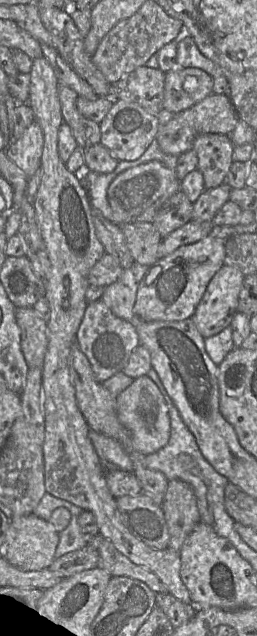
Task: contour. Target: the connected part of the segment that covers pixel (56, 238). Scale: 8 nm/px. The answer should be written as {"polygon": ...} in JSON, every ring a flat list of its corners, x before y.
{"polygon":[[44,56,33,59,29,75,28,104,44,137,41,180,32,204,51,262,50,273,45,279,45,298,49,303,50,317,47,321,48,347,42,371,45,489,57,498,91,511,102,536,110,540,131,562,154,573,167,587,169,594,189,604,190,594,180,577,179,553,169,548,156,550,149,547,124,525,116,498,111,494,106,482,107,471,92,444,89,437,90,428,76,401,69,370,69,355,88,304,85,294,90,286,89,272,106,251,96,235,92,206,86,185,82,181,82,174,68,171,59,157,58,132,63,124,63,117,57,92,58,79]]}

